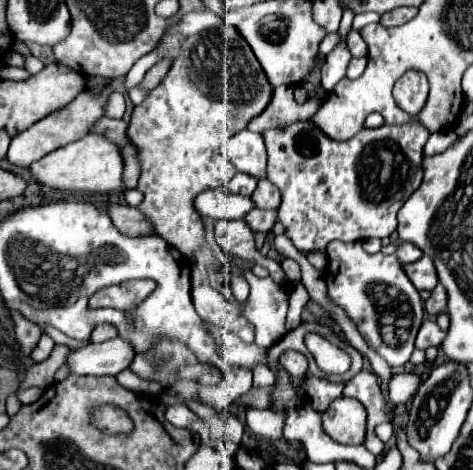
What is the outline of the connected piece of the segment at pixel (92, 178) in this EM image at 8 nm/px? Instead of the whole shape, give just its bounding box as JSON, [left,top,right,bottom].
[28,133,124,193]

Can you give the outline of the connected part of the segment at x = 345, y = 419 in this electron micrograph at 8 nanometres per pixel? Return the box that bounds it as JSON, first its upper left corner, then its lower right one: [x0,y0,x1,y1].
[322,397,366,445]

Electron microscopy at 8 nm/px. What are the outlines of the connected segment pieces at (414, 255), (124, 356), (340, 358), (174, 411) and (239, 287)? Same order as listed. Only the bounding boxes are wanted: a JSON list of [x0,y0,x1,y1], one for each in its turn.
[[396,243,422,265],[68,337,136,375],[308,333,350,373],[166,403,196,427],[230,267,250,305]]

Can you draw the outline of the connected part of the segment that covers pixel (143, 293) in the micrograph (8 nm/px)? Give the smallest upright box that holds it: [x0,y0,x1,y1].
[90,279,154,309]

